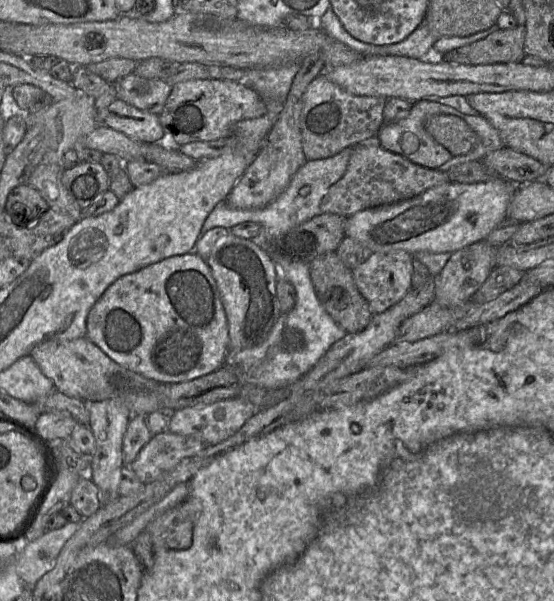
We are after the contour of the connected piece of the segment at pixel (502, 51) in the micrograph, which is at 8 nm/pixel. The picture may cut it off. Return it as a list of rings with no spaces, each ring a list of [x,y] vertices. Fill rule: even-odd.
[[[518,25],[514,29],[497,28],[481,40],[439,54],[439,56],[447,62],[467,65],[522,62],[526,55],[524,41],[524,25]]]

